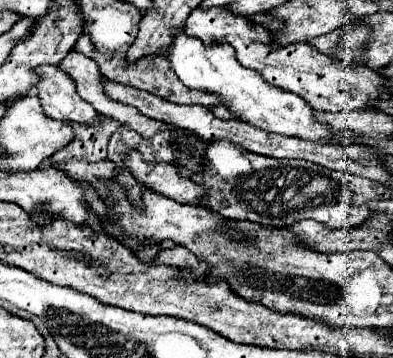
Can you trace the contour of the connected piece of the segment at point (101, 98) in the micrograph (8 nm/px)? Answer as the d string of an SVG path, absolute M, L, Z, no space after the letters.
M69 52L69 54L61 60L59 68L61 68L63 72L67 72L67 74L75 80L79 96L81 96L83 100L87 100L99 114L109 116L109 118L113 118L113 120L119 120L123 126L135 130L137 134L143 134L143 138L155 136L155 134L165 126L163 122L155 122L155 120L151 120L151 118L143 118L143 114L139 114L139 112L135 110L135 106L123 106L121 102L115 102L115 100L107 98L107 94L105 94L105 76L101 74L101 70L99 70L99 66L97 66L95 60L83 56L83 54L77 54L77 52Z

